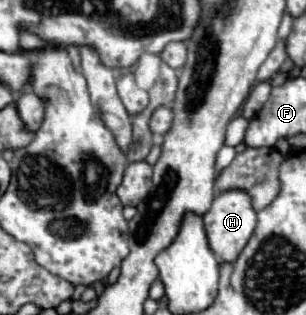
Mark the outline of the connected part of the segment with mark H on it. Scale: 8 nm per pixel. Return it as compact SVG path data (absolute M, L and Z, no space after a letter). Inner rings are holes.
M226 189L214 197L212 207L204 213L204 227L210 241L212 251L220 257L220 261L234 261L256 227L256 209L252 207L252 197L244 189Z

